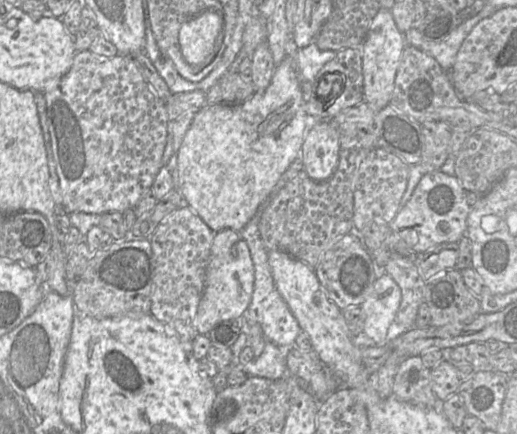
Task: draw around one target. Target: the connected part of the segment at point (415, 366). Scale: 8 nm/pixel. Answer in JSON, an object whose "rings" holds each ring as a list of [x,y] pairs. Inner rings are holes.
{"rings":[[[420,356],[408,357],[400,363],[392,396],[424,409],[434,409],[437,397],[432,390],[431,370],[425,367]]]}

